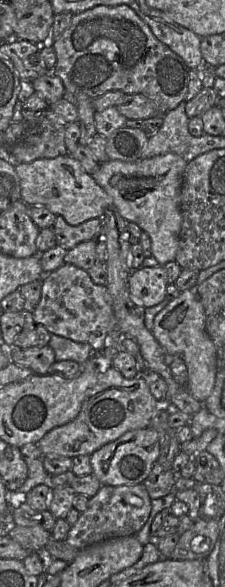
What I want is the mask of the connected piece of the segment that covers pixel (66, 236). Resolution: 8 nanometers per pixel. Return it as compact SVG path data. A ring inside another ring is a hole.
M58 215L52 229L56 237L56 244L69 251L82 242L92 240L101 226L102 221L100 218L94 218L77 226L71 226Z

